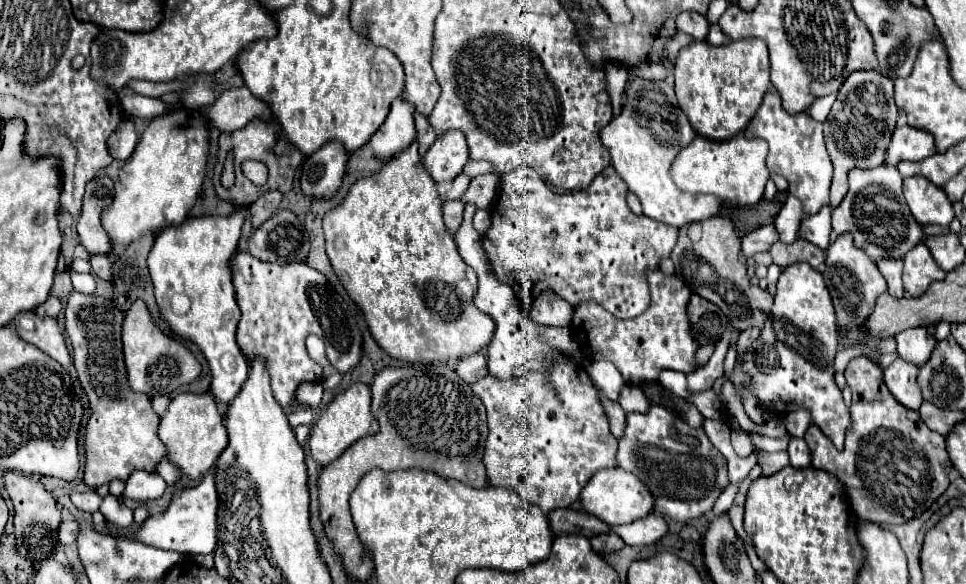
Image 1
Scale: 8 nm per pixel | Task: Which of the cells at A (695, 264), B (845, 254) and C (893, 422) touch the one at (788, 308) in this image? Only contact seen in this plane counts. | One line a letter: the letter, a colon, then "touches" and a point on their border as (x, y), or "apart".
A: touches (772, 303)
B: touches (832, 306)
C: touches (832, 440)

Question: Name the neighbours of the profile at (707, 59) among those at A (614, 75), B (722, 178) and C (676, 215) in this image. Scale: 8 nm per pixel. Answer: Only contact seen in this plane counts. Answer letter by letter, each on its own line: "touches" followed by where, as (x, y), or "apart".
A: apart
B: touches (718, 140)
C: touches (682, 109)

